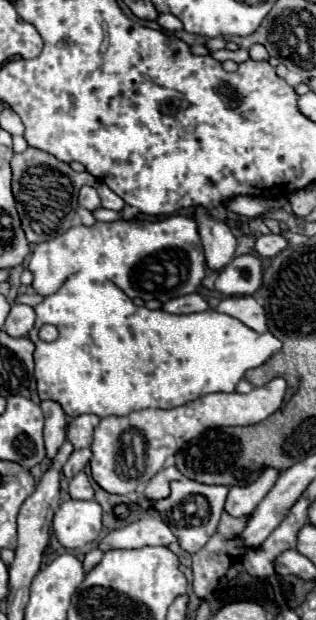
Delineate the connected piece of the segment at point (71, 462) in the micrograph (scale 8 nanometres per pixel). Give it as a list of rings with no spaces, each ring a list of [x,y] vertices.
[[[80,448],[80,450],[74,450],[72,454],[70,454],[70,458],[68,458],[68,462],[64,464],[64,476],[66,478],[72,478],[72,476],[76,476],[76,472],[80,472],[80,470],[84,470],[84,466],[88,464],[88,460],[92,458],[92,452],[90,452],[90,448]]]

